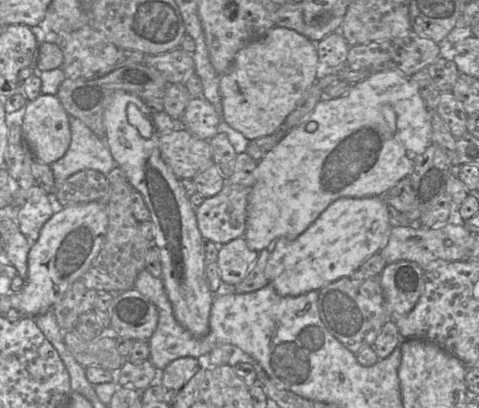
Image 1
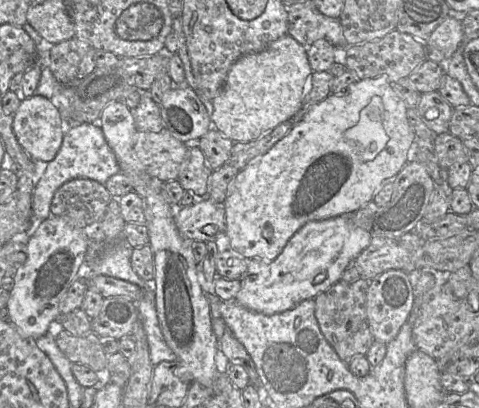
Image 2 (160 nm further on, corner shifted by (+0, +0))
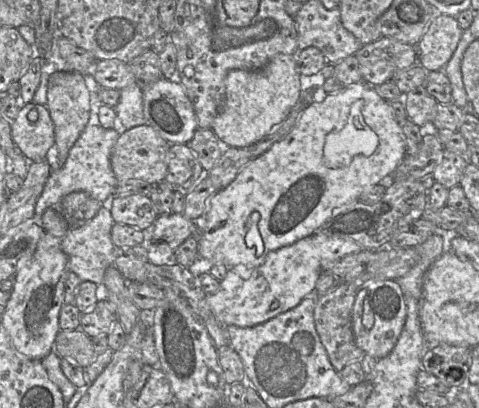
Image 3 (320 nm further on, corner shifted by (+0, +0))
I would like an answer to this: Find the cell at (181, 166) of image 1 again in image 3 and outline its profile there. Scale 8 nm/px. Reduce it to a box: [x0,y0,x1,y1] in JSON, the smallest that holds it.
[110,125,170,185]

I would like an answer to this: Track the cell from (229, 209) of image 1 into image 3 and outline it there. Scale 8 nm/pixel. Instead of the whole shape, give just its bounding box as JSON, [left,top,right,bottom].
[152,213,194,249]

